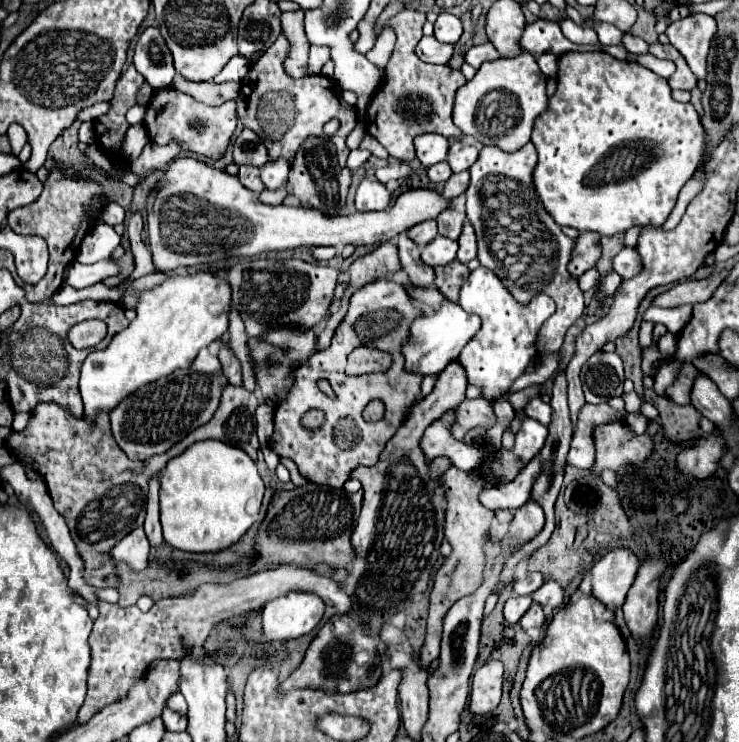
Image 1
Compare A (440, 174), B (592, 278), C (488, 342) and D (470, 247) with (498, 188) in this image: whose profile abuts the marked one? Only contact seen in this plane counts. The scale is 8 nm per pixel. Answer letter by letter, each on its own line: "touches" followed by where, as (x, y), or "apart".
A: apart
B: touches (580, 285)
C: touches (524, 304)
D: touches (475, 234)

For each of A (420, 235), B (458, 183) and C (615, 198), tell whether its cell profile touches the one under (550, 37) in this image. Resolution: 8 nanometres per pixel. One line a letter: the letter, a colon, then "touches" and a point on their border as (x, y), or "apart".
A: apart
B: apart
C: touches (579, 52)

